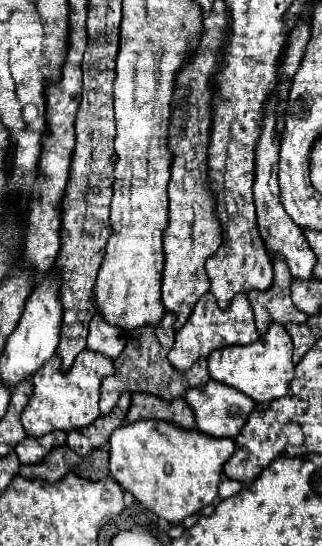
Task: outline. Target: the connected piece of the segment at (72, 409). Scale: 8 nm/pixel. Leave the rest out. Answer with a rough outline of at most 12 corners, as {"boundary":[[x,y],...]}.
{"boundary":[[81,351],[53,355],[33,377],[21,423],[31,437],[99,417],[113,359]]}

